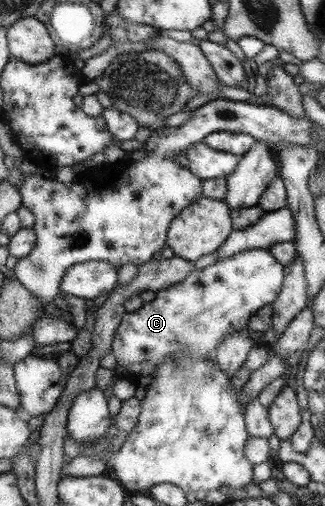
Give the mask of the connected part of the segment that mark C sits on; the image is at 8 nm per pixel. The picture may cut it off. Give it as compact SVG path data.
M267 250L238 252L238 255L232 258L216 261L201 270L195 269L186 279L157 291L154 300L144 303L138 311L123 312L111 340L111 352L122 379L135 384L138 377L152 375L164 359L179 350L196 352L198 357L210 358L223 336L242 330L254 312L270 306L277 299L281 293L282 278L285 278L282 276L282 264L276 262L273 254Z

